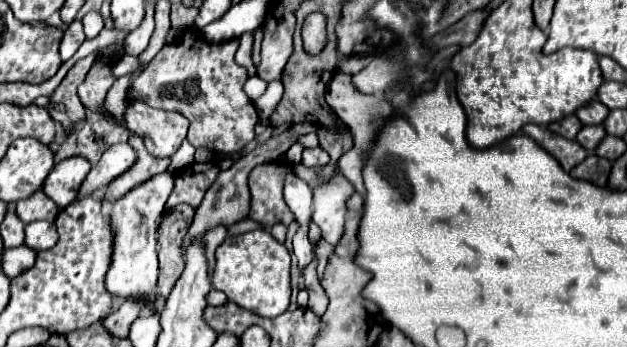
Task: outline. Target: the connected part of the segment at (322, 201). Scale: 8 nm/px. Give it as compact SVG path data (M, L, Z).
M337 171L329 181L319 181L313 191L315 201L315 223L321 227L321 235L325 241L335 245L343 235L345 225L345 201L353 193L351 183L341 177Z

